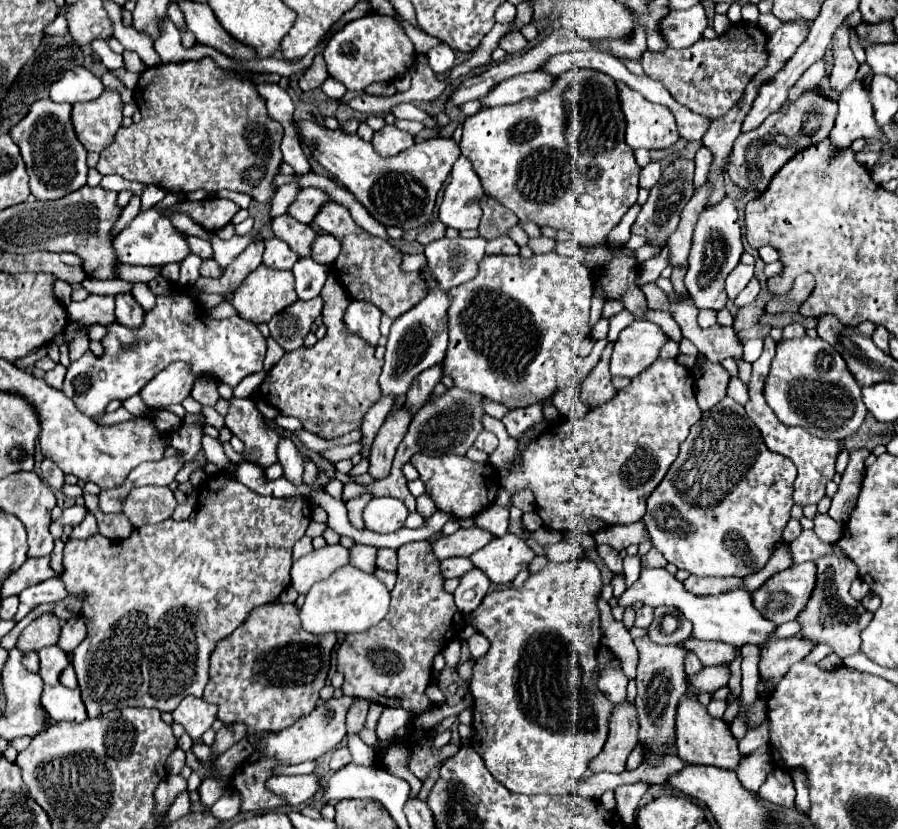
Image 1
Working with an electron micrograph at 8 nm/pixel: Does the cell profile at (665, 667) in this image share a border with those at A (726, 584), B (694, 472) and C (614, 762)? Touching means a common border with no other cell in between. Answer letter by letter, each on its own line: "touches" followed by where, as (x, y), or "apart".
A: apart
B: apart
C: touches (637, 721)

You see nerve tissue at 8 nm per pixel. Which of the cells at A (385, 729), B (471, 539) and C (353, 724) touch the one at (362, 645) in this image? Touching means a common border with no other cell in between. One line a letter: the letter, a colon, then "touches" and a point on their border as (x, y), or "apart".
A: touches (401, 707)
B: touches (433, 553)
C: touches (365, 699)

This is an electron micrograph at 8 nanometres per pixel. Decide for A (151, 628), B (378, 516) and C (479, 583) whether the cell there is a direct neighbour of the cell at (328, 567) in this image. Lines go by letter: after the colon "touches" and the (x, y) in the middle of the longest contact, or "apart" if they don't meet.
A: touches (289, 574)
B: apart
C: apart

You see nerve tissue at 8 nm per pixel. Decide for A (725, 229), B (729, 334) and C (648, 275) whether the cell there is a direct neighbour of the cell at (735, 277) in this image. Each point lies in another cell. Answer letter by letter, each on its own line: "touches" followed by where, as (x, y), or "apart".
A: touches (725, 281)
B: apart
C: apart

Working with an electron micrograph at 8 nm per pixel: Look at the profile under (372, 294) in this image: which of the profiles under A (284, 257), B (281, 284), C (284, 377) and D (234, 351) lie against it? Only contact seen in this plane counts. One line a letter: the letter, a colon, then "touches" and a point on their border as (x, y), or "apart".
A: apart
B: apart
C: touches (342, 283)
D: apart

